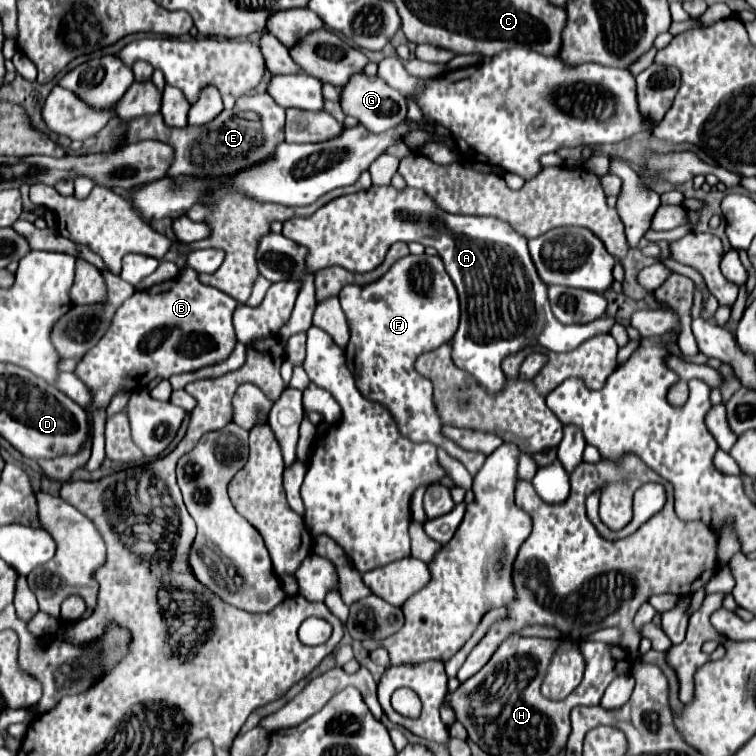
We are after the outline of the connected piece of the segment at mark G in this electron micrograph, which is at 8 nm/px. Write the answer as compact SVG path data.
M362 71L352 75L348 79L348 85L342 87L340 105L346 115L358 119L358 123L362 123L372 133L382 133L386 129L392 129L406 117L406 97L396 89L392 89L390 85L386 85L380 77L368 77Z

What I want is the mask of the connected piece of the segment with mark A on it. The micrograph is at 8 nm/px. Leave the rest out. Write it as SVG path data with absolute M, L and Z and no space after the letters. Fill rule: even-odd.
M372 185L368 191L336 197L310 217L284 221L282 235L308 249L308 269L312 269L312 273L332 265L340 265L348 271L372 271L384 261L388 249L398 241L402 243L418 241L424 247L434 247L442 257L444 267L460 295L462 317L460 317L460 327L452 339L452 359L460 369L474 375L476 381L488 389L488 393L500 391L506 383L506 377L500 369L504 357L524 347L542 347L556 353L572 351L590 337L610 333L612 325L616 323L616 319L612 317L600 317L600 321L592 321L592 325L562 325L550 311L546 285L540 281L536 267L530 259L526 237L516 233L508 223L494 217L470 217L470 215L446 213L436 203L432 203L432 197L412 187L398 191L392 185L382 185L382 187Z

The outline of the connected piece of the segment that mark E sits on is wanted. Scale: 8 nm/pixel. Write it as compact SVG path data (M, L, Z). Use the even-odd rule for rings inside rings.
M268 93L244 95L236 99L232 109L224 109L216 119L208 121L208 125L186 125L184 129L164 125L160 113L154 113L152 117L132 121L132 125L126 127L126 141L122 145L146 139L162 141L174 149L174 161L166 177L218 177L220 173L236 173L236 169L244 169L244 165L264 161L264 157L284 141L284 109L276 105Z

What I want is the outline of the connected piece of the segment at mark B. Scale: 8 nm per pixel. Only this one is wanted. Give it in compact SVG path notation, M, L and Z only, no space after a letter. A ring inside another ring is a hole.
M182 269L178 279L170 279L150 289L136 291L114 313L112 323L104 333L104 337L98 341L98 345L92 347L90 353L84 353L80 365L76 365L76 375L80 377L80 381L84 381L84 385L88 385L88 389L92 389L92 405L84 409L88 413L90 425L92 425L92 409L106 409L112 397L122 389L140 391L156 377L170 379L172 375L196 371L200 367L224 361L236 345L236 335L232 327L232 313L236 305L238 303L220 289L202 285L194 269Z

